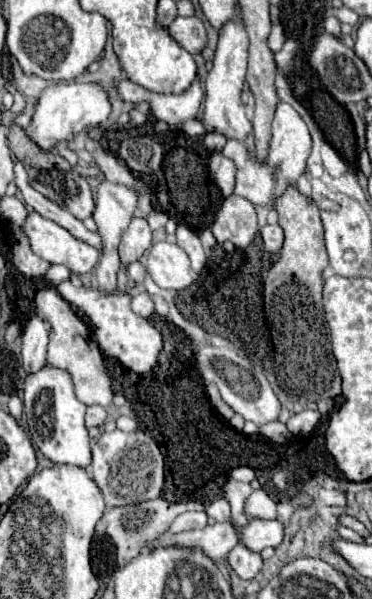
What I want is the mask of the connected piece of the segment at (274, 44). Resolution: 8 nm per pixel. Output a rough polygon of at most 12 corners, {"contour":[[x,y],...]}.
{"contour":[[274,24],[268,48],[276,54],[284,44],[284,28]]}

